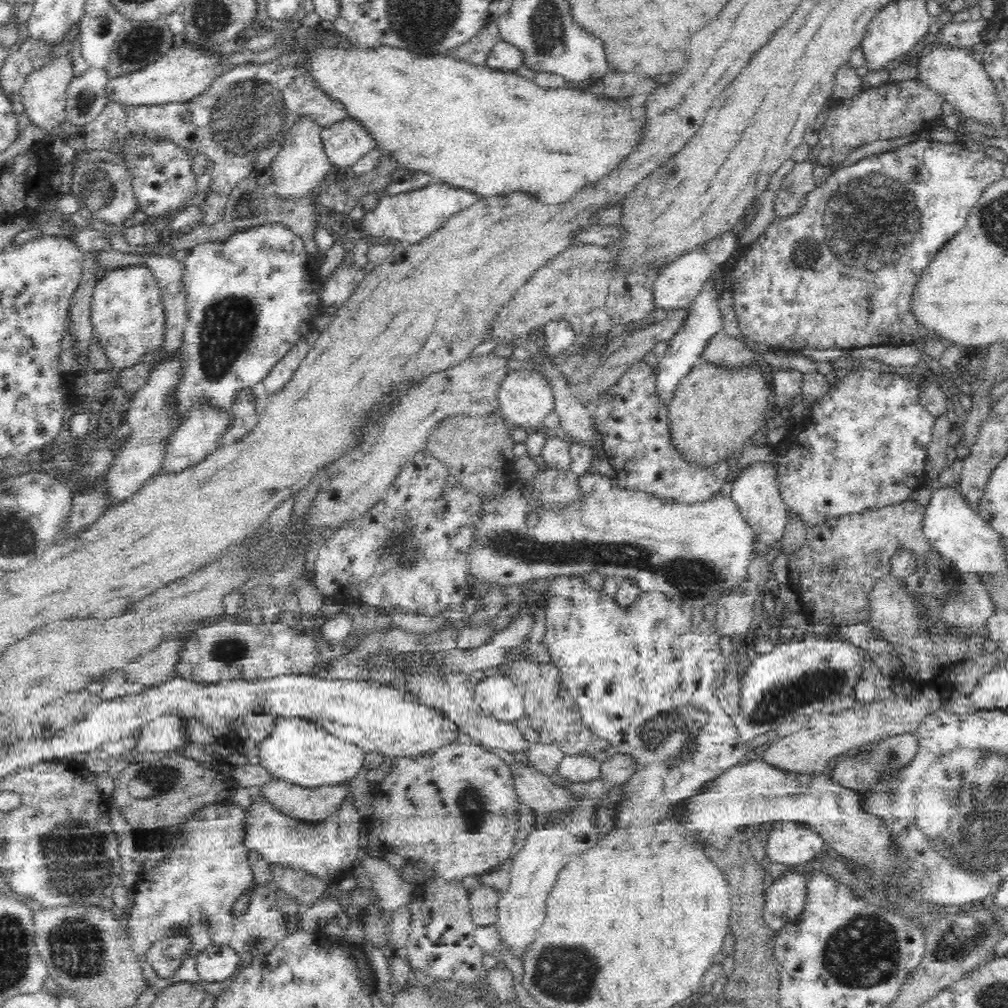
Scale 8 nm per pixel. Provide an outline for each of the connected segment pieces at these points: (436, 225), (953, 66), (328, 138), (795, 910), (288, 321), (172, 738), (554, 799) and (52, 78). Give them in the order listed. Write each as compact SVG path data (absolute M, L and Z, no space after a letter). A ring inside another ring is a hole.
M435 181L409 193L380 194L376 207L365 213L355 226L364 231L366 238L374 236L400 240L402 246L416 245L444 226L450 217L475 205L479 199L479 195L466 189Z
M938 46L924 51L918 56L918 76L928 88L935 90L946 102L949 102L954 110L961 111L966 118L974 118L986 127L993 127L996 131L1004 131L1003 105L997 101L997 90L993 80L988 76L984 65L978 56L963 47Z
M350 116L324 127L321 135L329 161L338 169L356 164L378 146L378 139L363 122Z
M786 872L766 887L763 919L770 929L777 932L802 914L807 882L807 874Z
M280 222L260 224L260 226L254 226L254 228L246 229L245 231L235 232L226 241L198 244L198 246L194 246L194 248L182 254L182 262L185 265L183 284L187 294L188 319L184 329L183 344L179 350L180 363L182 363L181 380L176 389L172 389L172 392L170 392L170 400L168 400L170 401L168 405L176 411L176 417L178 417L178 424L172 428L172 434L174 434L175 430L181 425L183 418L192 409L202 409L204 405L208 405L208 409L220 409L220 412L226 412L227 414L232 412L239 394L243 393L244 389L252 389L259 382L264 382L264 378L272 372L276 363L281 358L284 358L284 355L289 350L292 350L292 346L313 330L313 320L322 310L319 293L314 291L314 284L312 284L310 279L312 270L307 268L307 264L310 264L310 256L308 256L304 248L303 239ZM244 302L248 302L252 308L246 308Z
M161 715L148 724L144 724L136 742L132 746L132 757L138 752L139 756L146 753L160 752L170 754L177 752L184 743L182 737L182 720L175 715Z
M520 762L510 768L510 773L519 802L528 805L536 814L536 827L556 822L556 814L564 814L564 810L574 804L575 798L566 788L557 786L547 774L530 764Z
M70 52L66 56L56 56L48 64L33 70L21 90L21 101L29 122L48 132L57 131L57 127L66 121L66 96L70 81L74 78L74 60Z

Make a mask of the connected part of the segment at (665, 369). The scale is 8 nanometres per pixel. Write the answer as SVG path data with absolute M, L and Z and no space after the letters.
M711 277L706 286L699 292L698 298L696 298L687 309L687 316L680 326L680 330L671 338L668 342L669 347L659 364L656 364L658 369L658 382L656 382L656 388L658 389L659 396L661 398L672 398L676 386L680 383L680 380L684 378L693 366L702 362L700 354L702 350L706 348L706 344L710 341L710 338L714 334L722 331L723 316L718 307L717 291L715 290L714 278Z

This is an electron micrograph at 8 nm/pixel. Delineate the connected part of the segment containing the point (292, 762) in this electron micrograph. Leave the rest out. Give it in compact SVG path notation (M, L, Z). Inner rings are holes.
M301 717L276 719L272 733L257 746L261 765L270 771L274 779L292 785L318 787L346 783L363 773L365 753L354 744L329 734L324 728Z

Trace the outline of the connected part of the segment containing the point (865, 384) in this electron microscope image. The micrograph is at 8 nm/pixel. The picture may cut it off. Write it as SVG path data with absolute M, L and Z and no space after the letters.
M858 367L849 371L843 380L836 380L831 385L829 392L814 402L810 414L801 418L806 426L804 426L802 432L798 432L798 436L802 434L808 440L783 440L784 444L788 444L788 446L780 446L780 450L778 450L778 462L776 462L776 466L778 466L778 482L776 484L780 487L780 494L788 509L789 517L800 519L807 528L816 528L816 526L826 524L830 519L900 504L902 501L907 501L912 492L916 492L917 489L922 487L926 481L925 460L928 454L928 447L933 439L933 428L937 417L920 402L920 392L919 381L916 377L892 374L891 371L880 372Z

